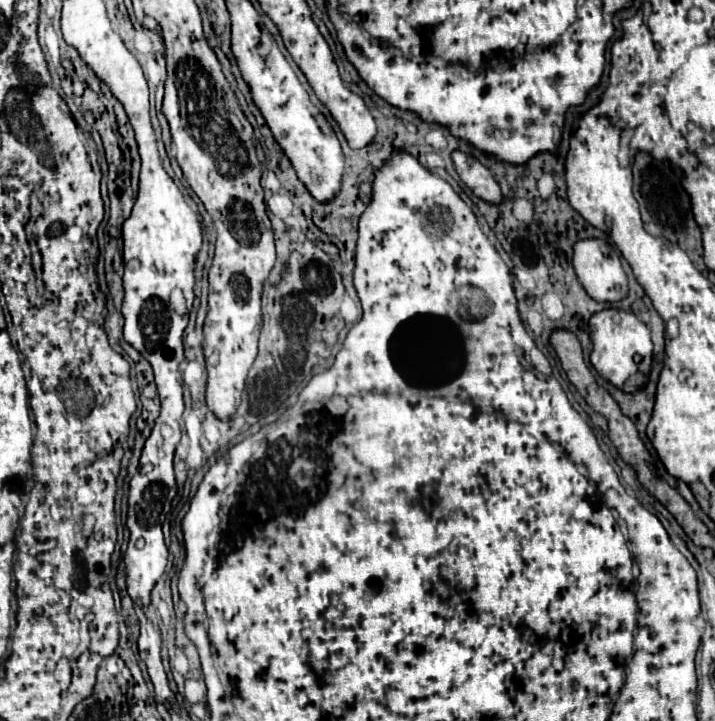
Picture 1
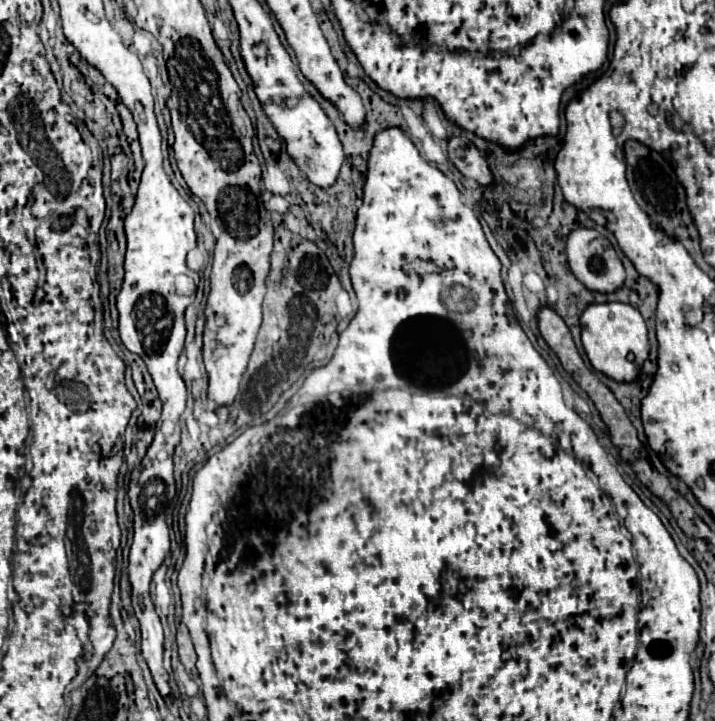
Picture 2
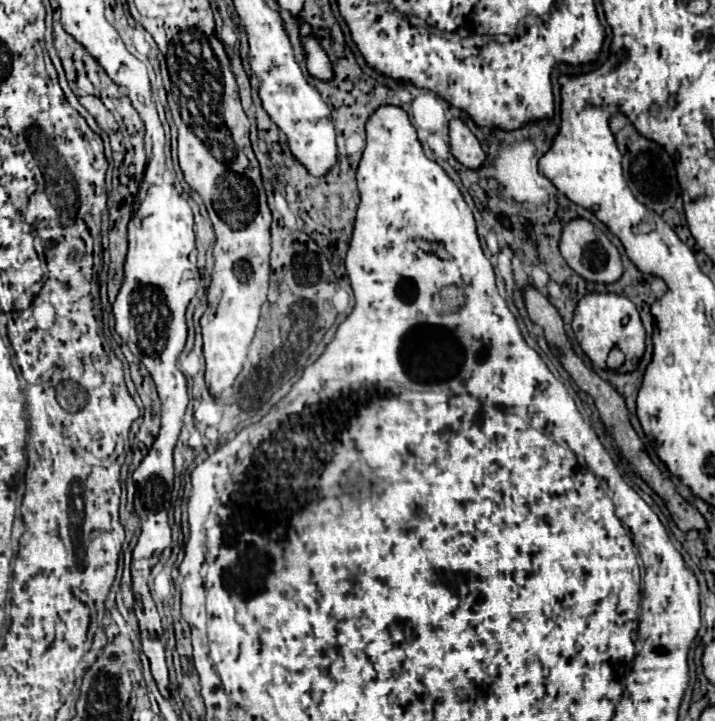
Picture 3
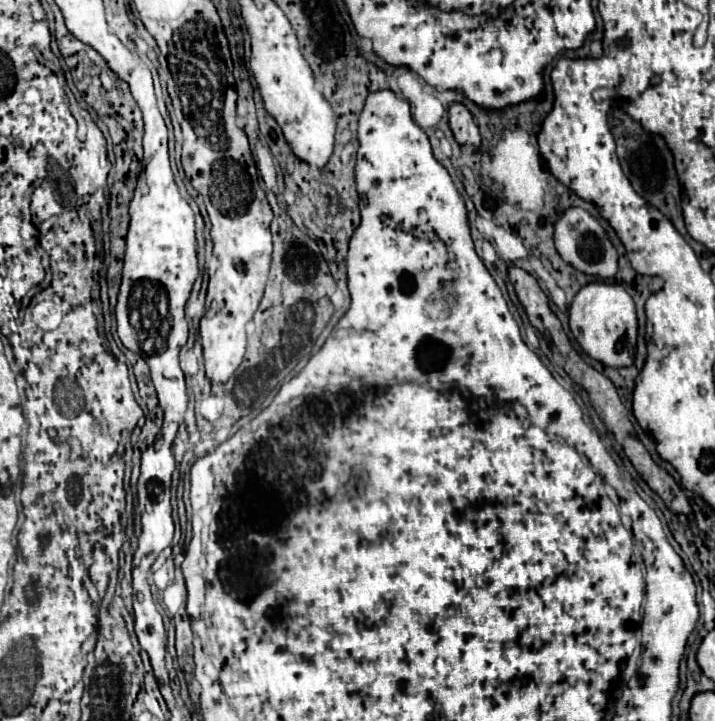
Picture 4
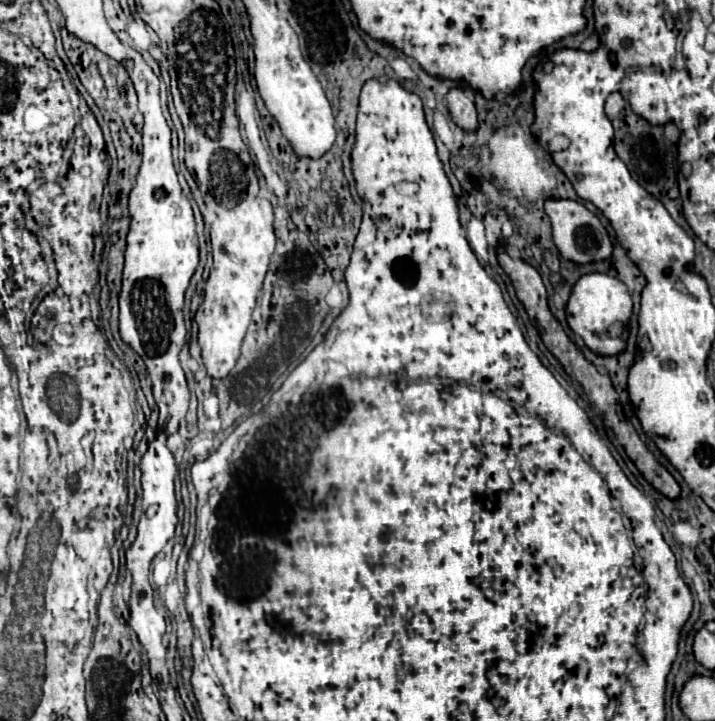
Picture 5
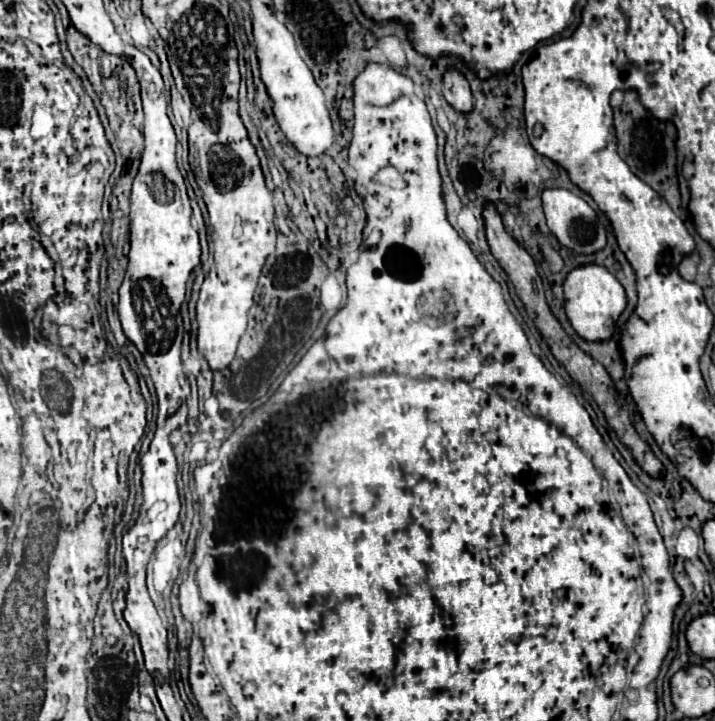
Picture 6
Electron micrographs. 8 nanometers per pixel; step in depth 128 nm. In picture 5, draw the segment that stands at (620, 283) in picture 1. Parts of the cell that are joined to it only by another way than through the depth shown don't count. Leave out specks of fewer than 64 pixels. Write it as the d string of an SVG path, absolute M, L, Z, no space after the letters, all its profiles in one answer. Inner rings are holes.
M548 200L544 208L552 220L554 244L560 250L564 260L570 260L576 264L592 264L592 262L608 260L612 256L612 242L608 238L606 228L586 206L574 200Z

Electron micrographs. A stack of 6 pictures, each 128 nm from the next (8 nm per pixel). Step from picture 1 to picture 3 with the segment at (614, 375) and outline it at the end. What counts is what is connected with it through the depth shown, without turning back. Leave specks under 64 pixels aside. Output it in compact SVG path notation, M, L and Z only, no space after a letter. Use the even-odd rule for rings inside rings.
M588 294L588 296L584 296L576 306L572 328L576 332L576 340L578 340L580 348L584 350L584 354L592 360L592 364L596 368L606 370L606 358L608 358L610 350L620 348L626 354L626 362L616 372L626 374L626 372L636 370L636 366L644 354L646 332L644 332L638 308L626 296L622 296L622 294Z

